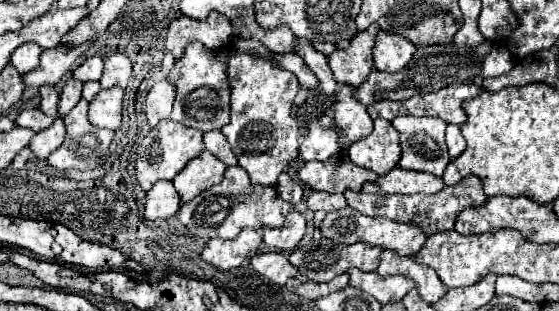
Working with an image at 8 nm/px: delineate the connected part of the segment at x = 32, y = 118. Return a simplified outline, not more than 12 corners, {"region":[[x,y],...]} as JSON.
{"region":[[38,107],[24,109],[16,125],[32,131],[46,129],[54,119]]}

